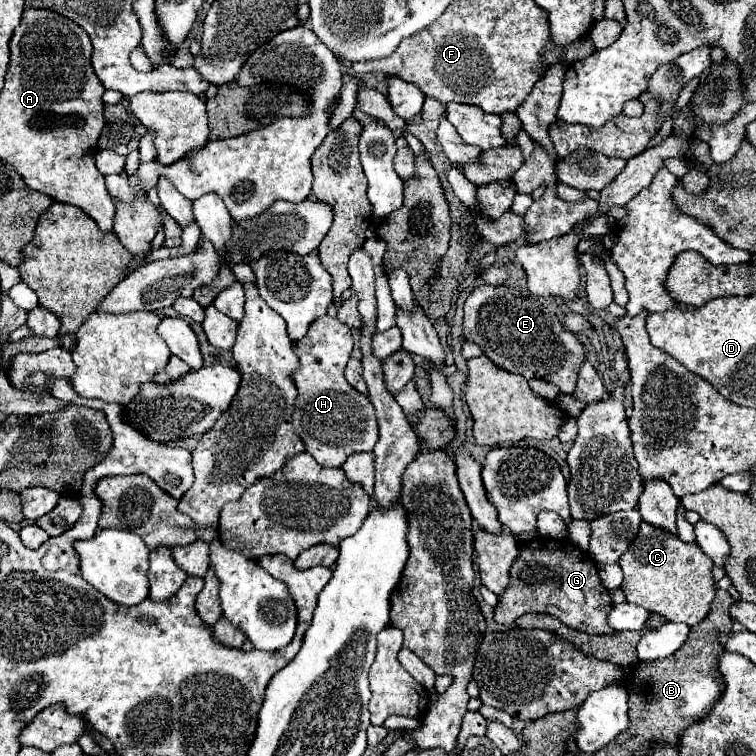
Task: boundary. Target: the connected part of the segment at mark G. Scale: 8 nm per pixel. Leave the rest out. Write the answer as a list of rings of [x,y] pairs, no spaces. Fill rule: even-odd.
[[[533,539],[529,543],[519,545],[519,557],[513,561],[513,565],[509,569],[509,585],[499,595],[499,601],[497,601],[497,607],[493,613],[495,613],[495,621],[501,625],[511,625],[517,617],[521,617],[525,613],[549,613],[549,615],[559,617],[571,629],[585,631],[589,635],[609,635],[609,633],[615,633],[607,623],[607,615],[609,615],[611,607],[613,607],[613,603],[609,597],[609,591],[603,587],[603,583],[597,575],[595,561],[587,553],[579,551],[571,543]]]

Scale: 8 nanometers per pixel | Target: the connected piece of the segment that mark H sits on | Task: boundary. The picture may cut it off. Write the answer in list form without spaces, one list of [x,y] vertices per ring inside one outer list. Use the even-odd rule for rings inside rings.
[[[331,315],[319,317],[307,335],[295,343],[295,355],[301,365],[293,373],[299,397],[295,401],[293,427],[305,443],[305,451],[323,467],[341,467],[351,453],[373,451],[379,427],[367,395],[355,391],[343,371],[353,351],[351,329]]]

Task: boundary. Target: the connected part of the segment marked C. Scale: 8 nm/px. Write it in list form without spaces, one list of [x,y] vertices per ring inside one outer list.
[[[641,523],[639,535],[621,555],[619,565],[623,569],[621,591],[629,603],[645,607],[649,613],[659,613],[667,621],[697,625],[707,613],[715,597],[715,581],[711,575],[713,561],[699,549],[699,545],[687,545],[679,537],[667,531]]]

